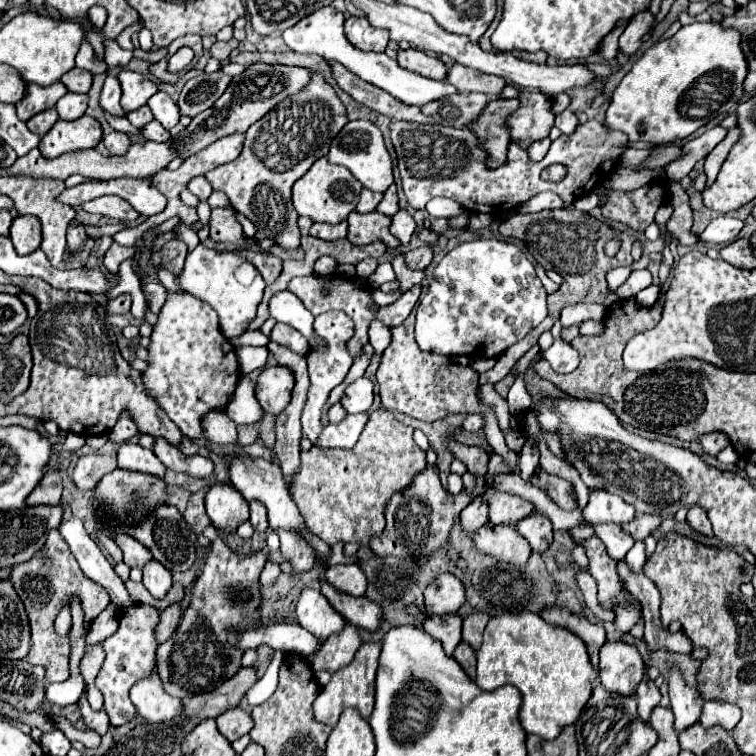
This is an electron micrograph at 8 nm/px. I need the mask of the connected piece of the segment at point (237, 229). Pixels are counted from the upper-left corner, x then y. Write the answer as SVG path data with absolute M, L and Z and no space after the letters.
M213 209L211 213L211 233L209 237L213 241L229 241L229 243L235 243L239 245L241 249L251 249L251 251L259 251L259 253L267 253L259 247L257 239L255 237L247 237L241 229L241 225L237 223L235 215L231 209Z

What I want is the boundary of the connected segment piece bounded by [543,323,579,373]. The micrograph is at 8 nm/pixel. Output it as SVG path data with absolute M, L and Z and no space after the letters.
M555 323L553 329L553 345L543 353L543 359L549 361L549 365L553 367L553 371L557 373L569 373L573 369L577 369L579 365L579 353L573 345L569 345L569 341L565 341L561 337L561 325Z

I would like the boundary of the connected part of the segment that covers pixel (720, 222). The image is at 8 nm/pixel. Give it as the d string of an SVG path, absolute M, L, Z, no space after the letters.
M719 215L703 231L703 241L709 243L709 245L717 245L717 247L727 245L733 239L737 239L737 235L743 229L743 225L745 223L741 219L733 219L733 217L727 217L727 215Z

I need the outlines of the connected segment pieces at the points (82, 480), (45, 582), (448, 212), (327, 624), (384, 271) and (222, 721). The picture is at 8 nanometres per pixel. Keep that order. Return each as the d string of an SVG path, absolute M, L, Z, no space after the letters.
M89 453L77 461L73 471L73 483L81 491L91 491L101 481L101 477L113 471L115 467L115 453Z
M53 529L47 537L45 551L49 555L49 561L53 561L53 569L45 565L45 553L39 551L33 559L27 563L21 563L13 567L11 583L17 589L19 597L25 603L25 609L31 619L31 649L27 655L27 661L31 665L43 665L47 669L47 681L65 681L69 677L69 637L57 637L53 629L53 617L57 617L57 609L61 609L61 601L71 601L73 595L79 595L85 609L85 623L91 625L91 621L109 605L109 593L85 577L77 565L77 559L69 551L69 545L61 537L57 529Z
M435 197L427 203L427 211L433 215L433 217L445 217L445 219L451 219L451 217L459 217L465 213L465 209L453 201L453 199L445 199L445 197Z
M305 589L301 593L297 601L297 619L305 629L319 637L339 633L347 625L345 617L341 617L341 613L337 613L331 603L313 589Z
M385 262L378 265L376 271L368 277L368 283L377 288L381 284L390 282L396 279L391 262Z
M241 707L221 713L215 721L217 721L217 729L221 731L221 735L229 741L239 739L241 735L247 735L253 729L251 715L247 711L243 711Z

